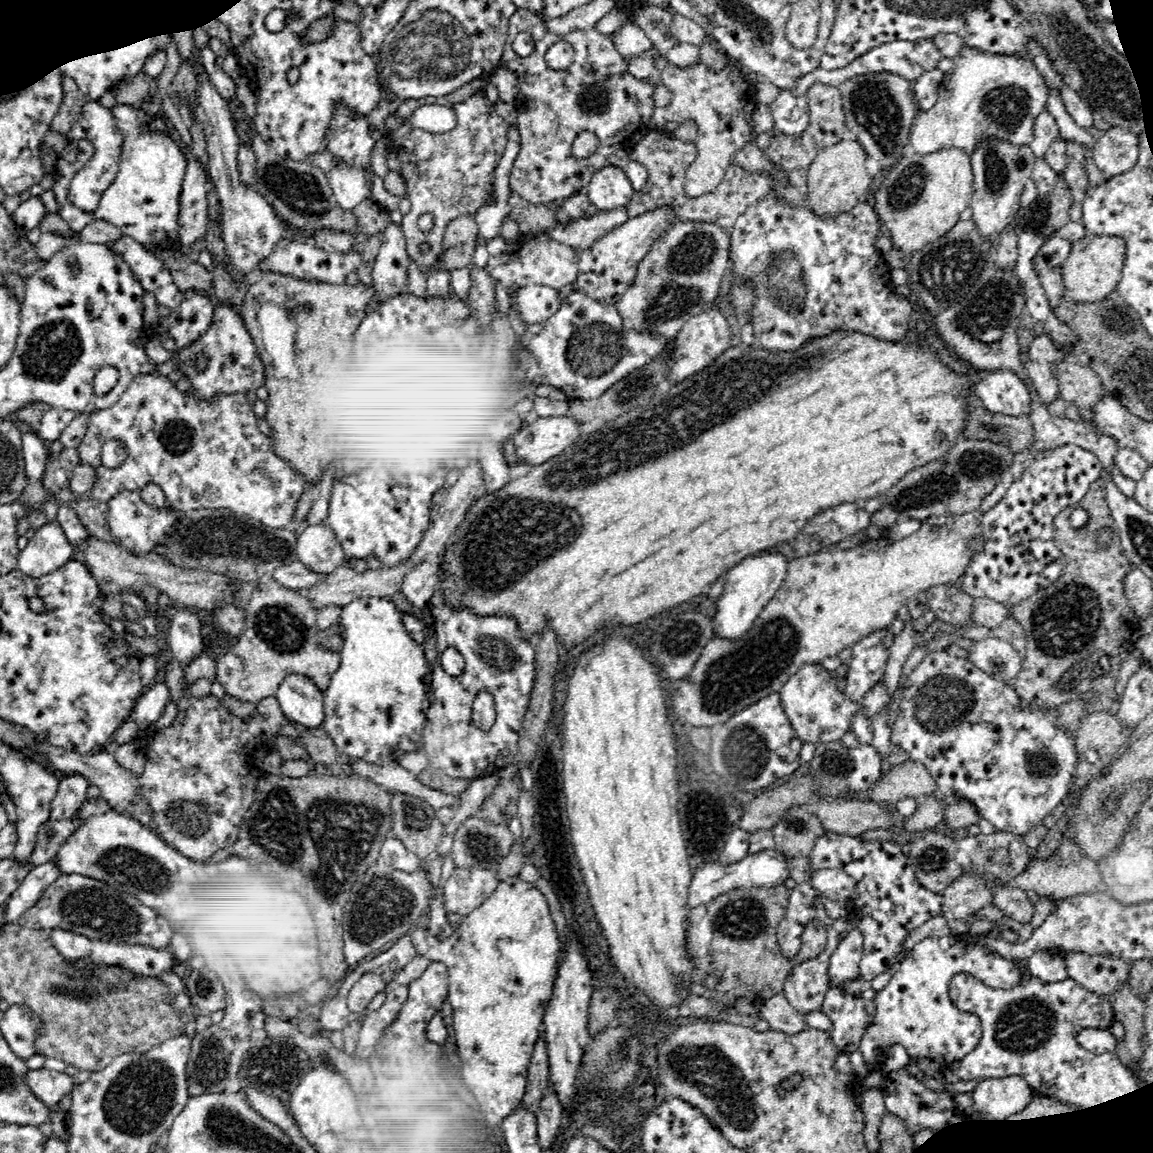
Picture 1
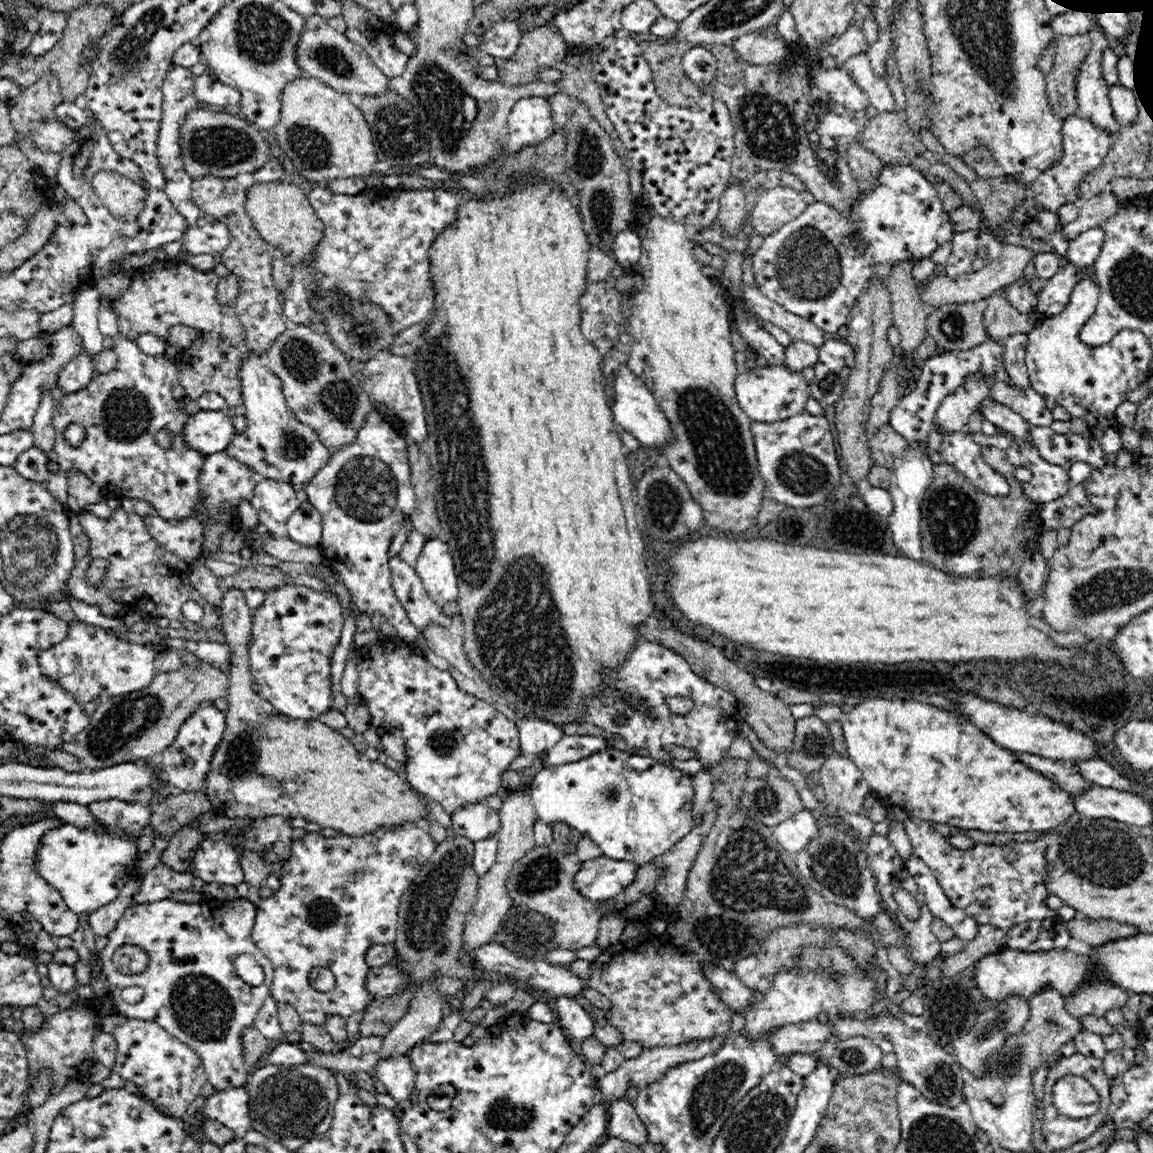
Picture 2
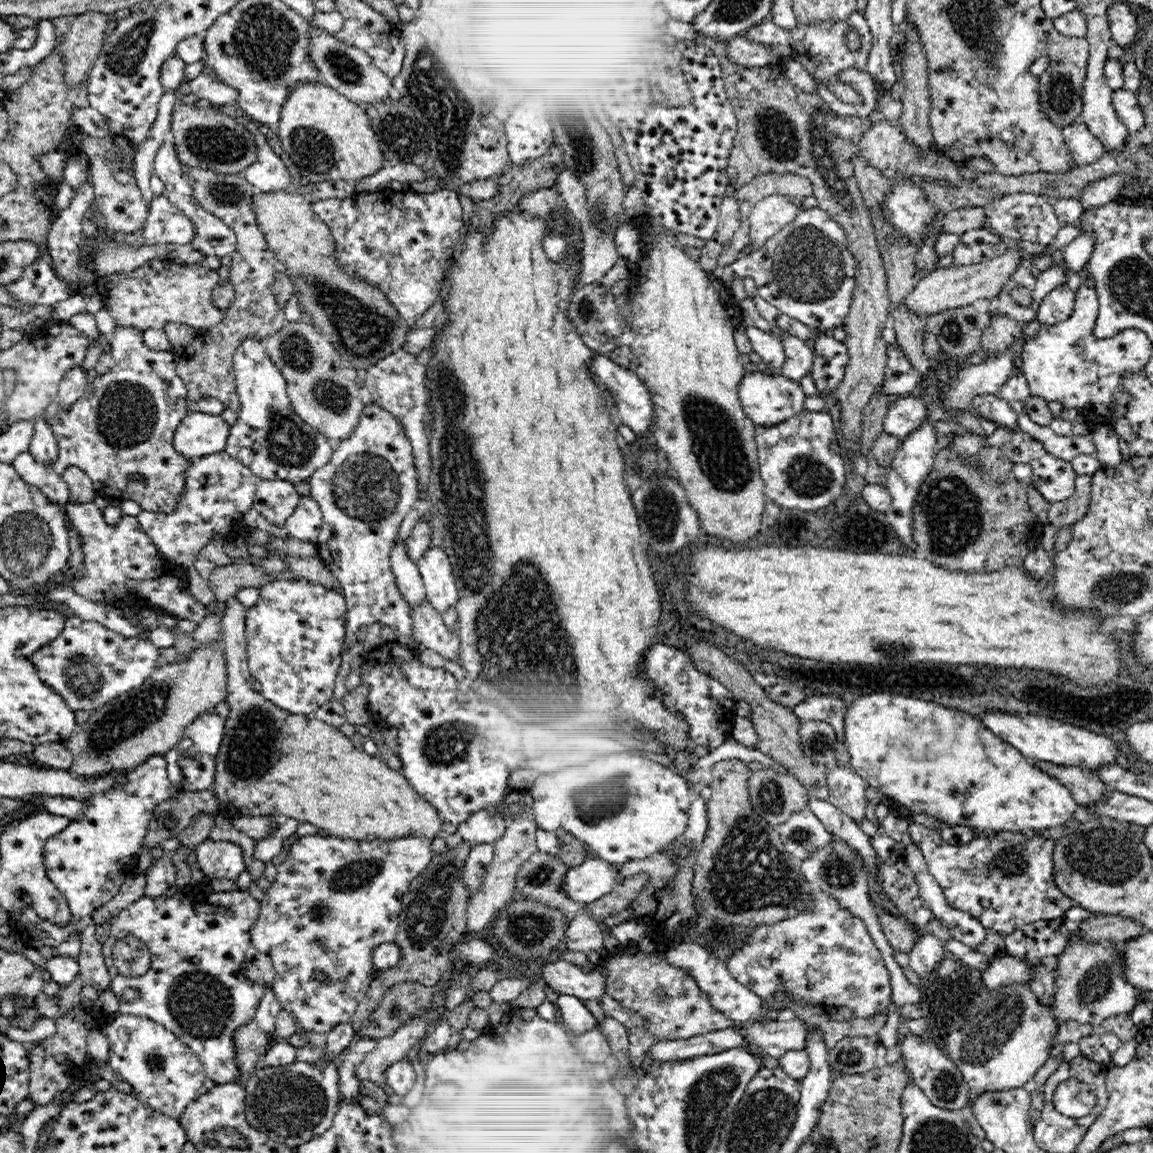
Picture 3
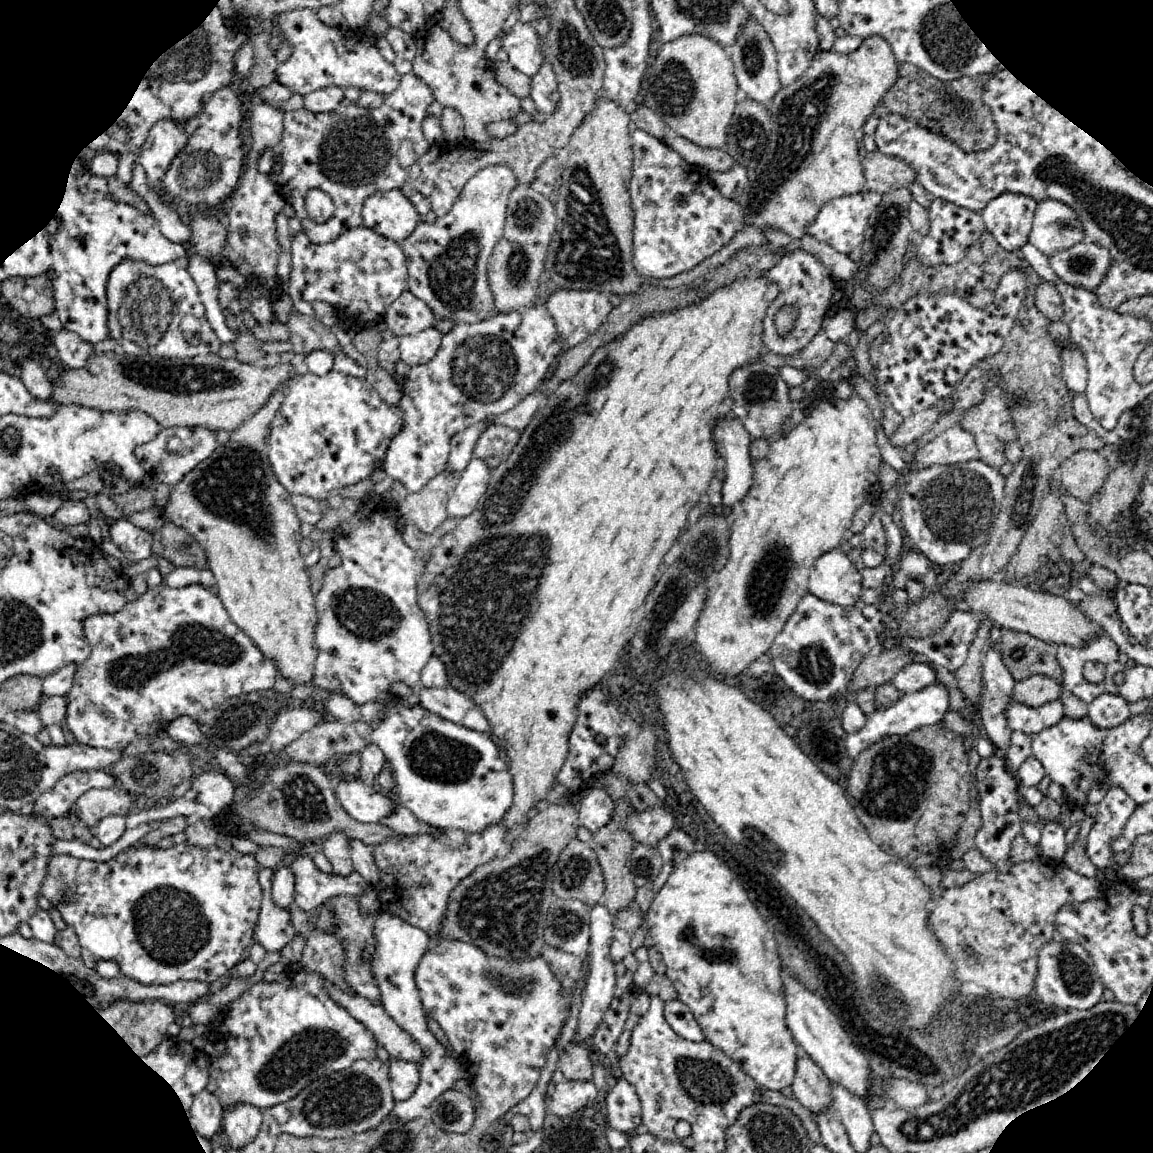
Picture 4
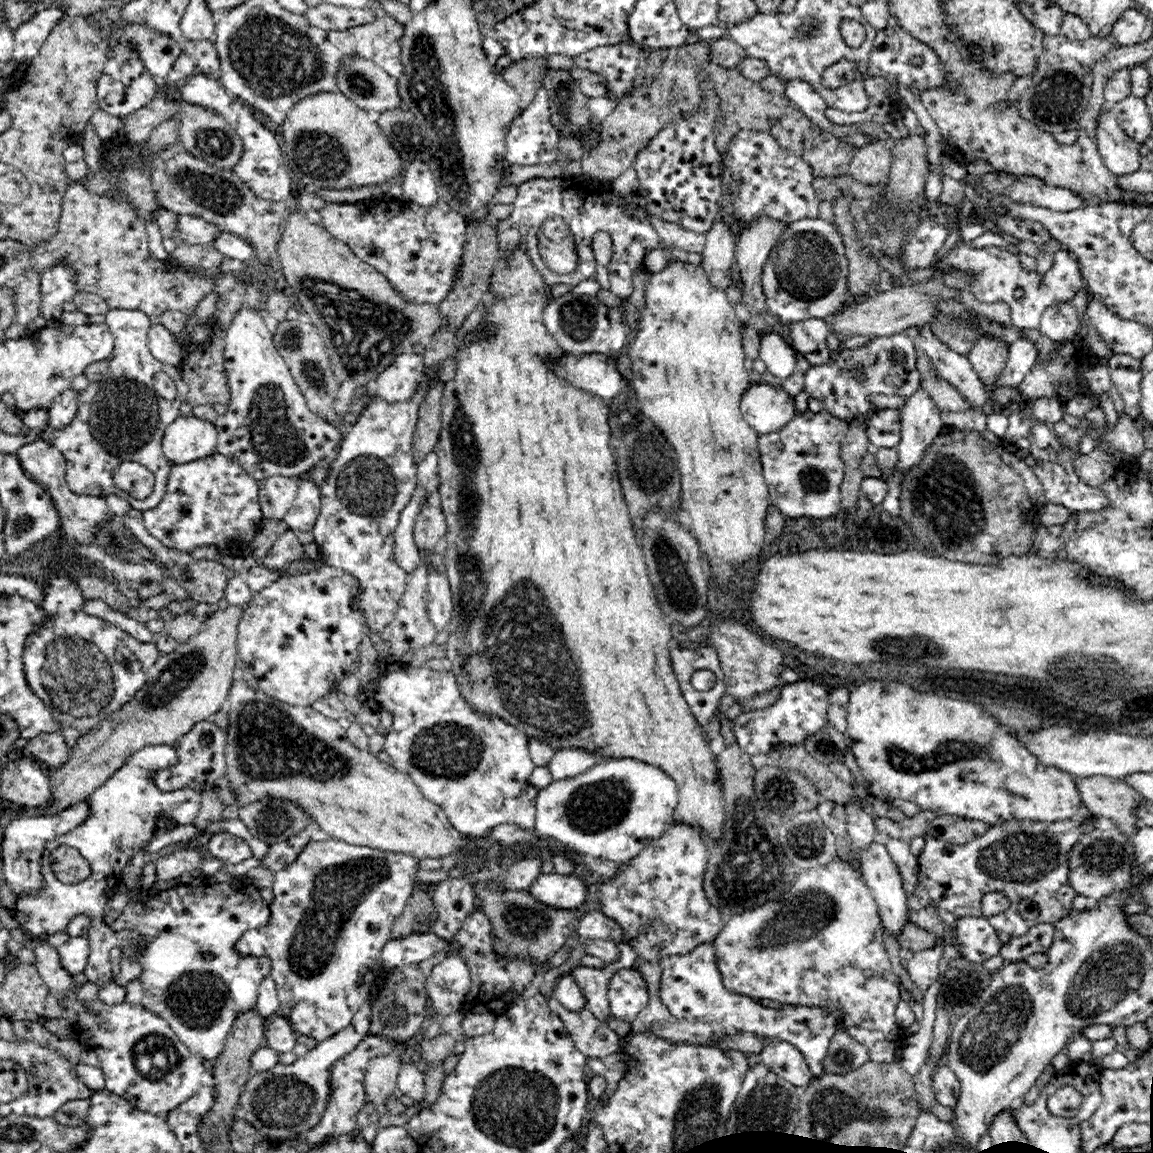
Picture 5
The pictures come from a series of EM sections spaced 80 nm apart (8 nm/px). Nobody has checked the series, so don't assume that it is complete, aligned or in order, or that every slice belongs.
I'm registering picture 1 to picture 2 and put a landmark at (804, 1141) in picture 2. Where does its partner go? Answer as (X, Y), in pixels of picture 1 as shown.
(108, 964)

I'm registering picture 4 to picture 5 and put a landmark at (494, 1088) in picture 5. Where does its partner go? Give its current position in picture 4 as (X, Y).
(169, 896)

